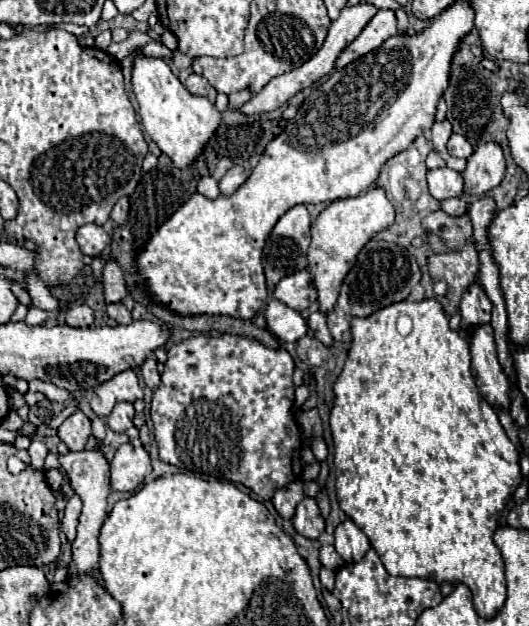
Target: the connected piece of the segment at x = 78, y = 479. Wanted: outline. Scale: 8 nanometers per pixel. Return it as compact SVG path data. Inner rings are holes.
M101 446L93 448L93 450L85 450L85 452L69 452L67 456L61 456L61 466L67 470L73 490L81 496L83 500L83 512L79 516L79 526L77 526L77 538L71 544L73 550L73 560L69 564L69 576L77 576L77 574L89 574L95 572L95 576L99 578L99 530L101 524L107 516L107 496L111 492L109 488L109 460L103 454Z

